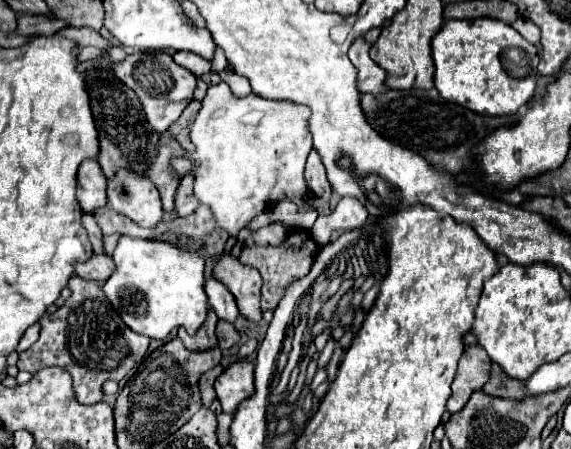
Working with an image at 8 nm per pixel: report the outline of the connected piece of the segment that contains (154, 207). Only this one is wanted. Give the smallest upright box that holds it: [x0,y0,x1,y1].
[108,172,164,228]

